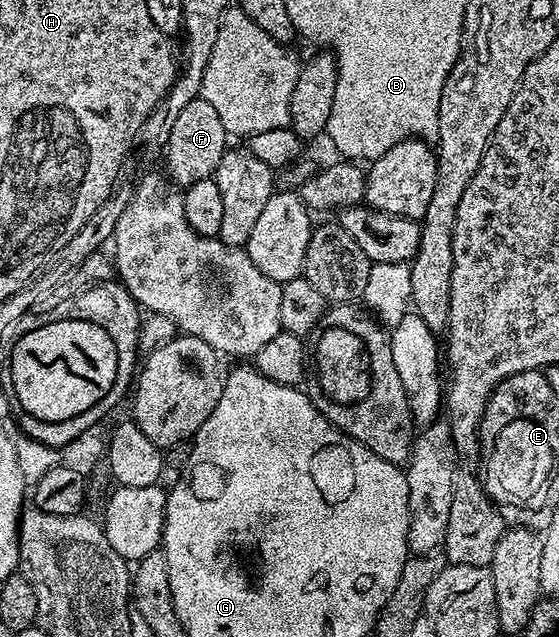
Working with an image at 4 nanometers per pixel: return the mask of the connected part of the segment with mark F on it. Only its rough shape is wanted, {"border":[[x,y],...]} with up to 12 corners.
{"border":[[188,102],[164,149],[175,185],[211,179],[228,150],[212,105]]}

